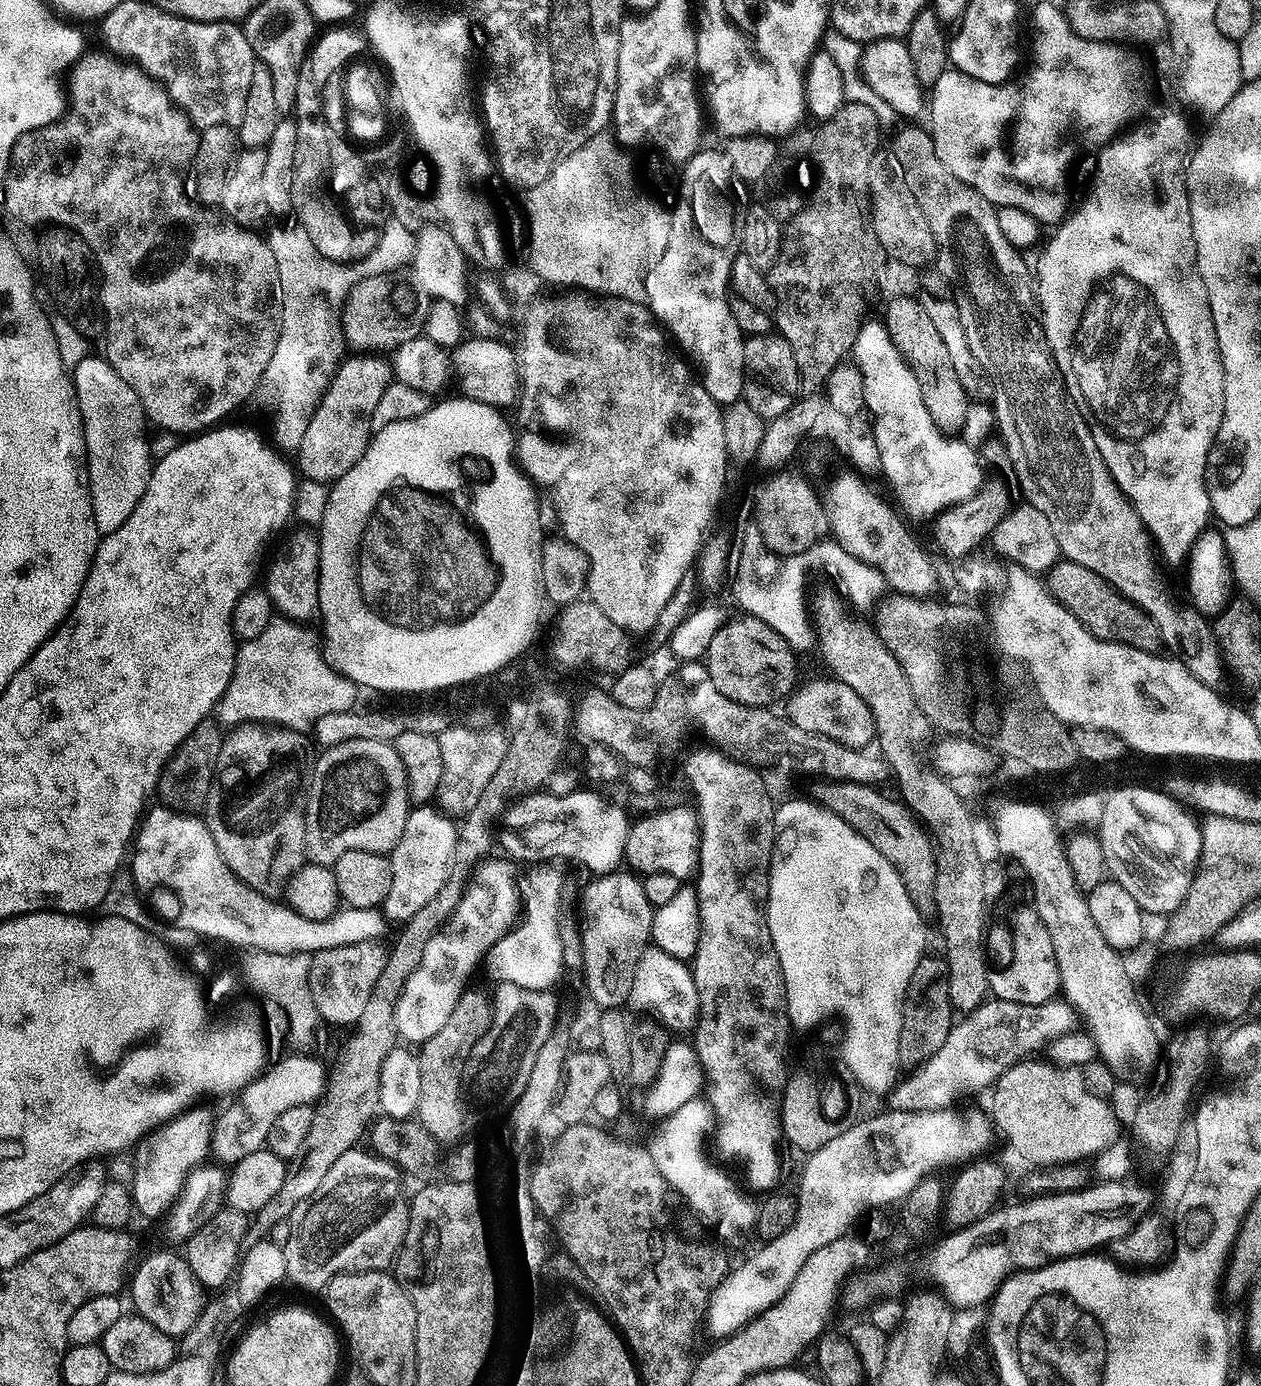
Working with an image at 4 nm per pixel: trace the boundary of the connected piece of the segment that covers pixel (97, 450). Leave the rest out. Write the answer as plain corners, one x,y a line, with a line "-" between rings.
105,357
82,359
76,368
73,367
72,377
83,420
88,496
95,528
101,537
106,537
130,518
149,485
154,459
150,455
150,440
146,434
148,419
138,394
119,377

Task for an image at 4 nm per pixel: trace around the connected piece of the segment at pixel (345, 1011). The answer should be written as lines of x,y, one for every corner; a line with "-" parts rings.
377,941
358,942
357,945
337,946
311,955
309,962
309,997
317,1008
319,1019
326,1025
351,1026
358,1019
366,1000
386,966
388,952

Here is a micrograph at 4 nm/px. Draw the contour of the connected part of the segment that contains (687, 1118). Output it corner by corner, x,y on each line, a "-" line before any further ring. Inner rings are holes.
691,1104
680,1107
673,1115
663,1117
657,1124
650,1142
647,1141
648,1153
662,1174
665,1183
676,1193
680,1192
687,1202
701,1215
701,1219
708,1224
714,1222
724,1222
726,1216
726,1226
724,1230
738,1230
738,1226
746,1227
746,1222
755,1223
756,1210
753,1203
744,1204
740,1202
738,1194
732,1190
732,1186
724,1180
727,1171
721,1176
716,1176
719,1167
710,1164
706,1158
698,1159
694,1154
700,1150
700,1140
698,1138
698,1124
700,1122
697,1105

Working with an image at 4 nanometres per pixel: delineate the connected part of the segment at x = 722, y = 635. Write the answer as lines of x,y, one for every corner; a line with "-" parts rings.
741,615
741,620
732,618
724,624
712,638
706,653
708,672
706,678
722,692
724,697
732,700
737,706
760,707
775,705
775,700
783,701
797,687
796,656
793,645
789,644
772,629
754,616

